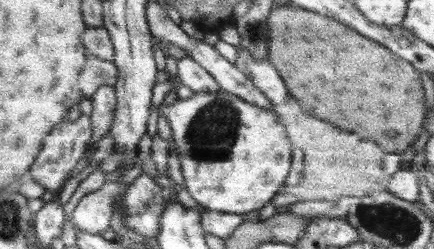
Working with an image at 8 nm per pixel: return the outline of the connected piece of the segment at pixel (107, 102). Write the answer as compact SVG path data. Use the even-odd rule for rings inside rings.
M106 85L96 89L96 92L94 92L90 99L92 101L93 110L89 117L93 124L94 134L88 144L86 157L80 166L81 168L89 166L92 154L97 148L96 144L109 132L117 103L114 87Z

